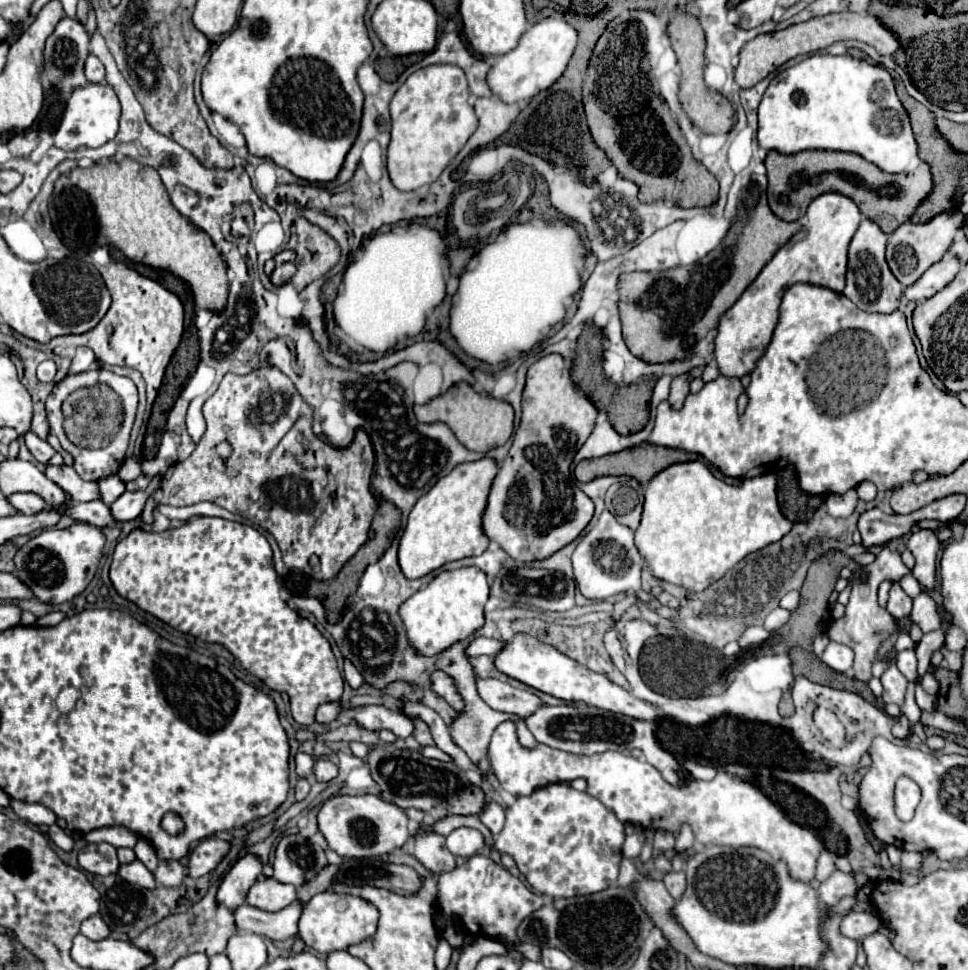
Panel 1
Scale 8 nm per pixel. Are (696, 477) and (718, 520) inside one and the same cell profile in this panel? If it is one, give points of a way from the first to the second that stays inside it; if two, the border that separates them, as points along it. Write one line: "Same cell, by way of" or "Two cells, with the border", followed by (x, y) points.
Same cell, by way of (716, 509)

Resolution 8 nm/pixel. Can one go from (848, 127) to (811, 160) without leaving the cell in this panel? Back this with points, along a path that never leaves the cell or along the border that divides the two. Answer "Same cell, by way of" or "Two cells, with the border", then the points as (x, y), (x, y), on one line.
Two cells, with the border (768, 151), (779, 151), (786, 155), (806, 152), (807, 150), (857, 153), (866, 161), (876, 165), (878, 169), (891, 174), (909, 172), (920, 161)

